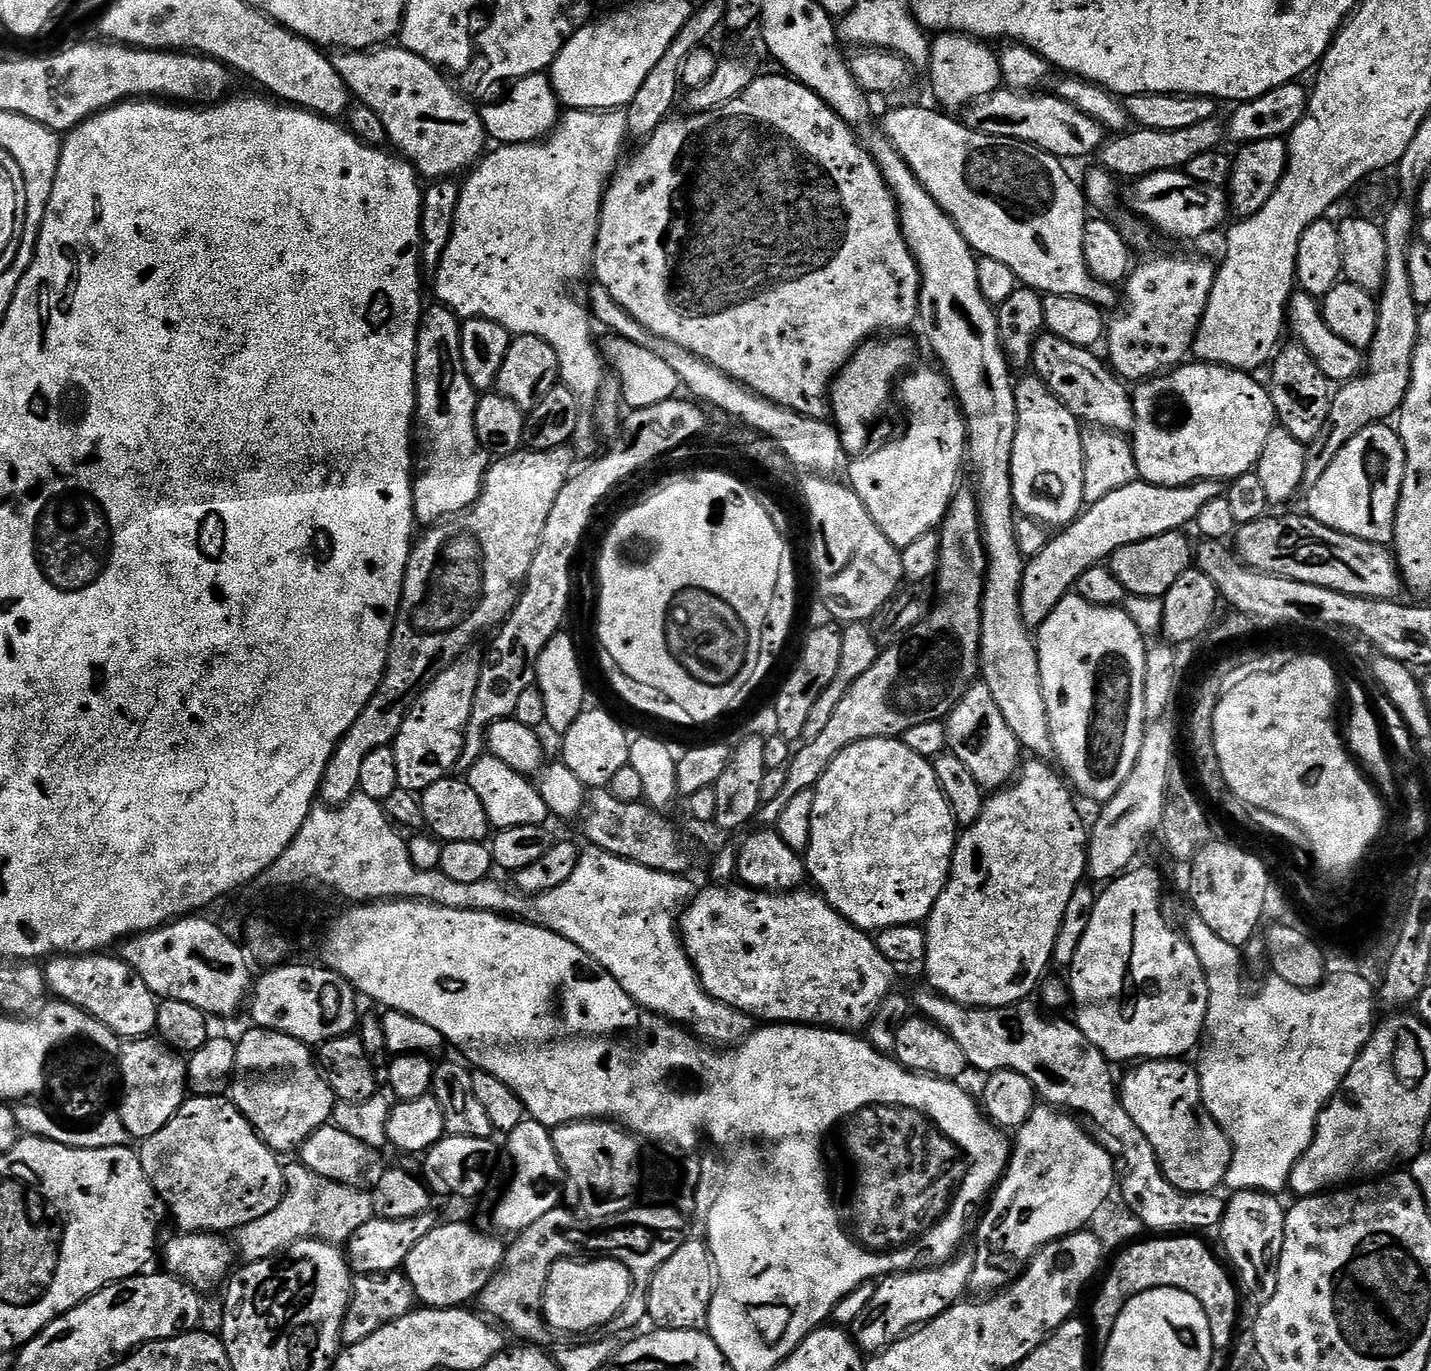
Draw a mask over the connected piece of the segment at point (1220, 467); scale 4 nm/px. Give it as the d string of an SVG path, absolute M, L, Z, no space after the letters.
M1185 362L1171 372L1137 383L1132 392L1134 426L1130 443L1139 479L1146 484L1169 488L1186 486L1199 480L1230 482L1235 476L1253 471L1266 446L1266 438L1270 438L1278 424L1274 401L1267 387L1259 384L1256 378L1237 368L1223 368L1220 364Z

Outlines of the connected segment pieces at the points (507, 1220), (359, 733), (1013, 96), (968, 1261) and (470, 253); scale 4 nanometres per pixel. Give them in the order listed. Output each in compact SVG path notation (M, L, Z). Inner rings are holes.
M525 1118L522 1122L518 1122L518 1126L514 1126L514 1130L507 1133L506 1140L508 1140L508 1160L512 1163L512 1173L505 1178L504 1185L500 1188L500 1197L496 1200L492 1220L501 1228L499 1229L501 1233L519 1234L529 1228L538 1218L542 1218L542 1214L550 1214L550 1210L557 1208L558 1200L548 1193L548 1175L551 1174L552 1167L554 1169L557 1167L558 1161L553 1148L551 1131L545 1124L539 1124L537 1120Z
M568 446L541 452L521 450L493 459L484 475L484 488L467 512L431 525L425 531L428 533L413 543L404 575L400 609L388 647L388 664L384 667L384 677L374 698L366 702L366 710L358 714L358 722L350 726L350 730L334 750L330 762L326 762L318 793L323 803L329 806L345 804L355 792L359 792L358 777L366 754L370 754L370 750L389 747L395 741L404 715L424 687L434 682L434 678L438 678L438 674L442 674L442 670L449 668L457 658L465 655L479 632L492 627L495 629L511 615L519 602L527 572L542 539L546 518L549 517L562 486L566 486L574 472L572 460L574 461L574 452Z
M1001 90L978 100L963 113L962 123L970 130L998 138L1014 138L1027 144L1038 146L1051 156L1059 156L1068 162L1071 156L1095 157L1103 148L1106 129L1090 114L1082 114L1078 106L1066 102L1060 96L1049 94L1029 94Z
M957 1251L956 1255L944 1264L937 1264L934 1268L922 1268L910 1272L893 1272L892 1275L883 1277L876 1284L874 1298L870 1299L866 1308L858 1314L858 1318L850 1325L850 1335L856 1342L857 1348L864 1354L875 1354L898 1342L909 1332L917 1329L922 1324L928 1324L938 1314L950 1310L965 1299L964 1291L969 1291L974 1274L975 1255L971 1251Z
M568 110L561 115L560 123L552 129L551 133L542 140L537 140L535 144L506 144L497 147L497 152L489 151L471 169L468 181L463 181L458 198L457 212L454 214L453 232L450 234L449 244L441 256L440 264L434 271L436 277L436 297L439 303L451 312L455 312L461 318L471 318L474 316L486 316L488 319L498 322L513 337L517 336L537 336L542 338L542 342L550 342L554 346L554 354L558 354L558 366L560 367L560 378L562 383L574 394L574 398L579 400L581 405L592 406L596 403L596 397L600 394L600 388L606 379L606 364L602 359L601 349L598 347L598 340L592 337L594 321L592 313L588 311L583 303L576 301L576 296L572 293L571 284L576 284L579 280L587 281L593 271L592 259L596 253L596 235L600 225L600 207L604 201L604 190L612 179L618 163L621 161L620 147L628 136L627 111L624 110Z

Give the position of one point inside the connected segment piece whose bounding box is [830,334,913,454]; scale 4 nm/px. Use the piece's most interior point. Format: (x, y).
(860, 390)

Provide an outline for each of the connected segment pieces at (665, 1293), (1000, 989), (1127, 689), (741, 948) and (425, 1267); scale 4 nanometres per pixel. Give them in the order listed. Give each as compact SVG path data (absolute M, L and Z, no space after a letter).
M685 1239L670 1258L656 1268L648 1291L649 1321L653 1320L657 1329L697 1330L707 1329L710 1302L716 1289L716 1273L712 1255L703 1239Z
M1028 758L1021 763L1014 782L993 791L984 801L984 809L980 817L967 825L959 833L956 849L952 852L952 871L948 874L948 884L938 902L932 907L932 913L927 918L924 933L926 934L926 958L924 959L923 979L928 980L927 987L938 992L947 1000L965 1004L968 1008L1009 1008L1011 1004L1019 1004L1029 999L1028 995L1035 993L1045 979L1048 964L1053 963L1052 951L1058 938L1058 926L1062 926L1062 918L1066 914L1066 905L1070 903L1070 894L1079 886L1086 876L1088 866L1089 829L1084 828L1084 820L1072 801L1073 793L1066 783L1065 777L1055 767L1054 769L1040 758Z
M1069 594L1060 600L1050 618L1046 618L1038 629L1040 677L1050 718L1052 751L1055 759L1060 759L1059 767L1070 781L1071 787L1077 793L1080 791L1082 795L1097 800L1097 805L1100 806L1107 804L1110 798L1114 798L1114 794L1118 794L1122 782L1130 778L1134 762L1138 762L1138 750L1142 750L1142 738L1148 720L1144 705L1144 642L1146 636L1140 632L1123 607L1107 608L1101 604L1091 604L1079 594Z
M720 882L716 888L704 888L695 893L688 901L688 907L681 911L678 917L678 931L684 949L688 952L688 957L692 959L693 966L696 967L698 978L702 986L718 1002L726 1002L726 1006L734 1006L740 1012L746 1012L753 1018L759 1018L764 1022L787 1022L789 1024L806 1024L809 1026L827 1026L835 1028L841 1032L859 1033L867 1029L868 1023L874 1018L882 998L893 991L892 976L894 969L886 958L878 950L875 939L862 928L856 928L845 916L839 916L828 901L824 899L819 891L804 892L805 890L793 890L790 892L759 892L757 888L747 886L735 886L728 888L727 883Z
M437 1223L430 1234L410 1250L402 1269L414 1286L417 1301L426 1308L458 1308L475 1301L504 1261L506 1244L496 1236L487 1236L468 1224Z

